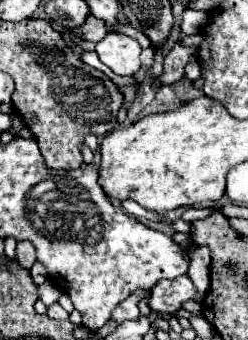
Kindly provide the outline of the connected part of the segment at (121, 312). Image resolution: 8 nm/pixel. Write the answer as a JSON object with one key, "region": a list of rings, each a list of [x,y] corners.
{"region":[[[139,289],[139,291],[135,291],[133,295],[129,295],[129,299],[125,299],[123,303],[117,305],[117,309],[113,311],[111,319],[117,321],[117,323],[123,323],[125,319],[137,319],[137,317],[139,317],[139,307],[137,307],[137,303],[139,303],[139,299],[145,297],[147,293],[149,293],[147,289]]]}

